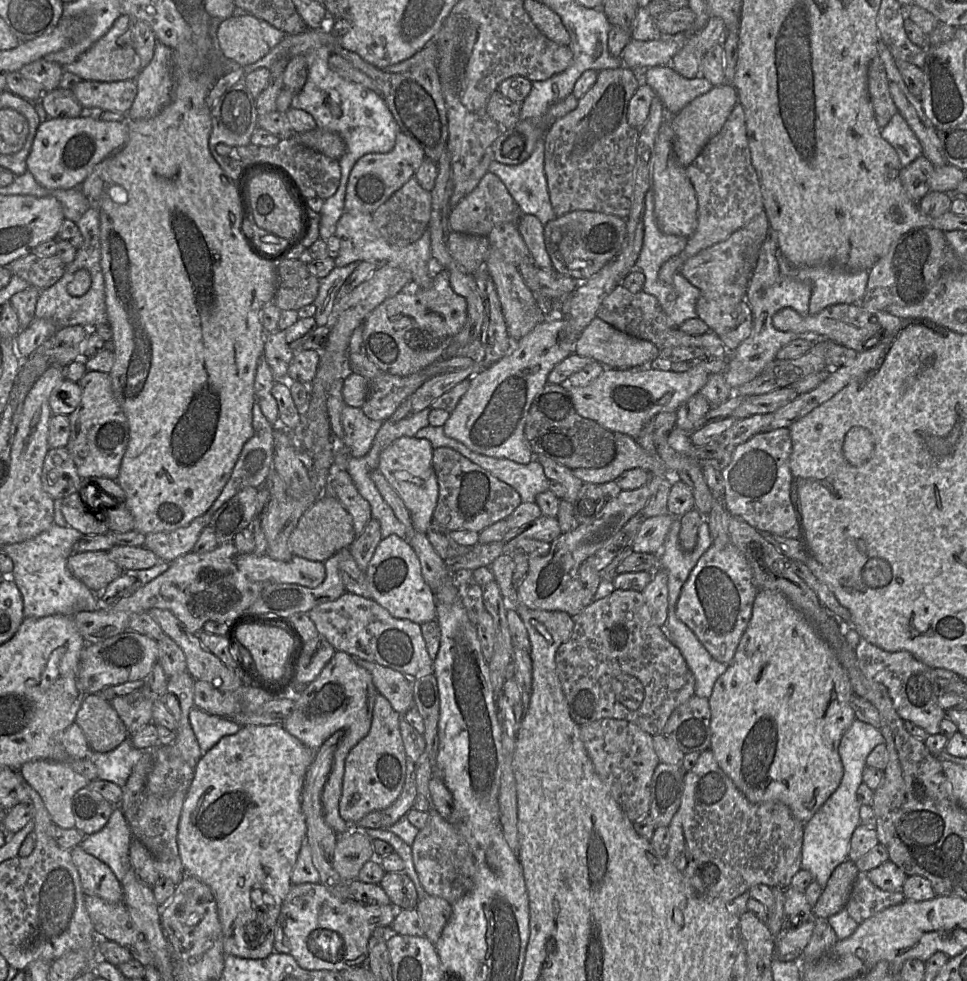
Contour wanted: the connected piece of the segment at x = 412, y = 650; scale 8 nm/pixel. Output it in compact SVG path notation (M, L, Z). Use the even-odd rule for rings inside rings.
M345 592L334 601L315 606L307 614L318 634L336 651L392 668L409 678L434 673L433 660L427 651L420 625L392 617L373 600Z

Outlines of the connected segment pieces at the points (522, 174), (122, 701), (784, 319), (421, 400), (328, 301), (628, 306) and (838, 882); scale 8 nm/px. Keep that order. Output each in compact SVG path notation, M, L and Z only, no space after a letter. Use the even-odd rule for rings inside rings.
M540 139L533 153L524 162L517 165L505 165L492 159L492 148L490 148L489 156L490 162L487 171L495 174L505 185L514 201L518 205L521 214L529 214L535 216L543 225L548 221L554 219L555 213L553 211L549 191L547 186L547 179L544 172L544 142Z
M145 684L128 695L109 701L125 724L129 736L152 723L153 706L159 696Z
M861 304L831 305L815 315L800 315L790 307L773 316L773 325L780 331L794 332L800 336L829 339L837 344L861 352L879 343L885 336L894 336L902 326L902 319L887 311L868 310Z
M477 361L471 366L451 373L437 375L426 381L411 397L411 414L430 408L433 401L466 378L472 378L483 370Z
M353 262L343 267L335 266L328 276L319 279L318 294L314 301L316 312L313 317L317 327L328 324L337 292L346 279L356 269L357 264L358 263Z
M620 283L602 300L596 317L632 337L650 341L659 351L670 347L695 347L702 350L723 350L725 348L720 337L712 331L703 335L688 335L679 327L671 327L668 316L656 297L642 290L632 293Z
M852 860L837 866L812 907L814 917L828 919L845 908L858 875L859 870Z

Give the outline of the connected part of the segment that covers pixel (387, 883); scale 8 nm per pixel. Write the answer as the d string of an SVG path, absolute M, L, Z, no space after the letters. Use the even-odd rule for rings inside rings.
M403 871L386 872L381 879L380 886L397 910L416 909L418 894L415 885Z

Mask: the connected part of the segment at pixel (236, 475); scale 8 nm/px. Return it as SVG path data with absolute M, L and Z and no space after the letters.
M255 400L252 409L253 436L243 445L238 460L233 468L231 476L224 486L222 492L205 513L206 520L210 520L213 514L236 493L246 487L259 488L263 486L273 465L274 453L274 428L261 411L259 403Z

